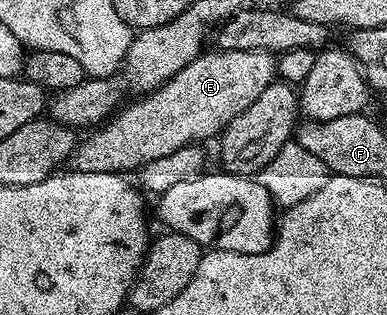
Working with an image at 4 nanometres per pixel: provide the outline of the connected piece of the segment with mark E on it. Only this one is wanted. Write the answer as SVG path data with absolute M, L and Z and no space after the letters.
M206 50L162 87L138 98L141 100L131 107L123 107L100 129L86 134L89 136L78 142L72 166L87 174L136 172L181 147L200 144L200 139L212 135L220 136L228 123L243 113L277 74L278 60L268 51Z

